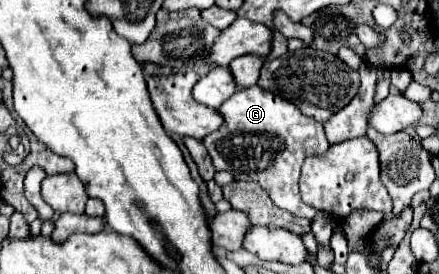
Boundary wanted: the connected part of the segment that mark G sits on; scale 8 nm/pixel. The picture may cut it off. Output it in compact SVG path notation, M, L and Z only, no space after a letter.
M249 86L247 90L235 92L221 108L225 122L219 130L211 132L203 144L213 160L215 170L227 170L235 180L257 182L271 200L291 214L313 220L323 210L315 210L301 200L299 194L299 174L301 164L309 156L325 154L329 142L325 138L323 126L313 118L307 118L295 104L263 90L261 86Z

